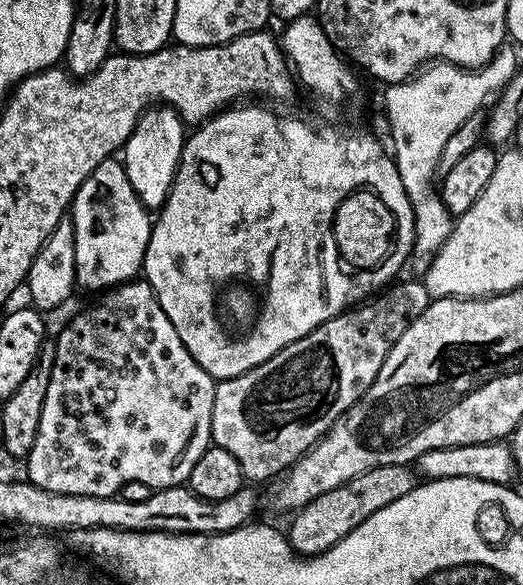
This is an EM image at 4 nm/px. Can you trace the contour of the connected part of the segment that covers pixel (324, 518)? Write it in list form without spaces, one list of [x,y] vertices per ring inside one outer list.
[[[379,464],[374,470],[366,470],[350,478],[350,482],[342,486],[334,486],[334,490],[326,490],[326,494],[318,494],[318,498],[291,517],[292,525],[286,528],[286,535],[292,551],[305,558],[321,556],[327,548],[346,538],[350,530],[366,522],[370,514],[382,510],[382,506],[390,506],[390,502],[398,502],[402,494],[410,494],[417,483],[417,473],[409,465]]]

